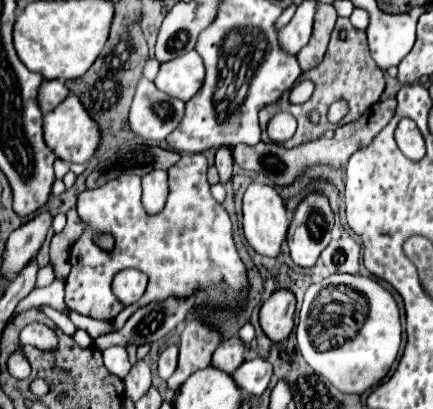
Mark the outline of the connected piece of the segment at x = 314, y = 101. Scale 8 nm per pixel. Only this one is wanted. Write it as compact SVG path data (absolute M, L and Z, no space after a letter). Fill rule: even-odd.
M338 20L336 28L334 28L334 32L332 32L332 38L330 38L330 44L328 44L328 50L326 50L324 60L322 60L316 68L304 72L302 78L310 78L310 80L314 80L314 84L316 84L316 90L314 90L312 98L310 98L306 104L290 104L288 100L276 100L274 104L268 104L268 106L264 106L264 108L260 110L260 128L262 128L262 140L264 140L264 142L270 140L268 134L266 134L266 124L268 124L268 120L270 120L276 112L290 112L290 114L298 120L298 130L296 130L296 134L294 134L290 140L282 142L282 146L292 148L292 146L298 146L298 144L302 144L302 142L306 142L306 140L318 140L318 138L322 138L322 134L324 134L328 128L332 128L332 130L340 128L338 124L330 124L330 122L326 120L326 112L328 112L328 106L330 106L332 102L336 102L336 100L348 100L350 112L348 112L348 114L344 116L344 120L342 120L342 124L346 124L346 122L352 122L352 120L356 120L358 116L362 116L364 110L370 108L370 104L376 104L376 102L380 100L384 88L386 88L384 72L382 72L382 70L376 66L376 62L372 60L370 50L368 50L368 44L354 44L354 28L350 28L350 26L340 26L340 20ZM342 28L346 28L346 32L348 32L348 38L346 38L346 40L340 40L340 36L338 36ZM314 108L320 110L320 124L312 124L312 122L306 118L306 114L308 114L310 110L314 110Z

